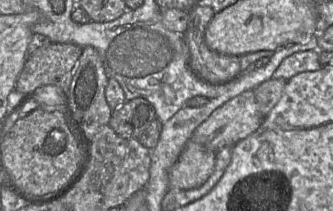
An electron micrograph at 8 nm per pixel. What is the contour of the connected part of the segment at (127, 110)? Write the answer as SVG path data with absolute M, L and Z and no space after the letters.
M138 97L114 109L109 125L121 137L138 139L154 119L157 119L154 105Z

